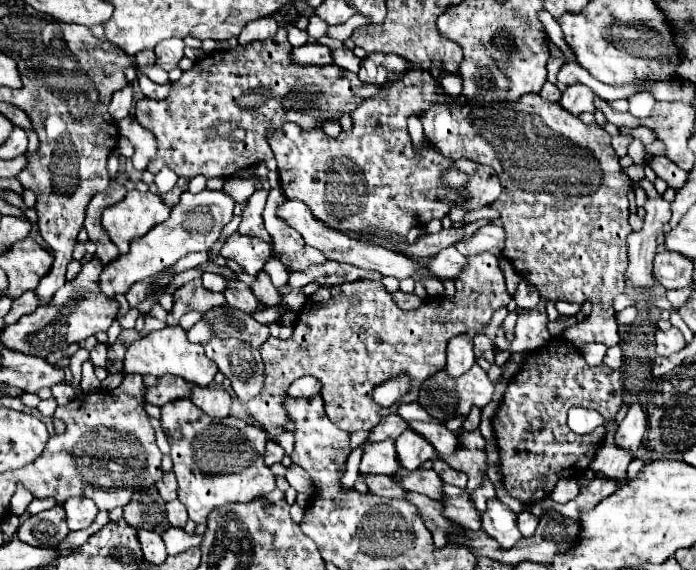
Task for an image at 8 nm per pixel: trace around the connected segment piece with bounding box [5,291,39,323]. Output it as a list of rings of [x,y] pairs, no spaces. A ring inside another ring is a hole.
[[[25,291],[21,297],[17,297],[13,301],[13,307],[11,311],[7,313],[7,321],[5,323],[15,323],[19,317],[35,311],[39,307],[39,297],[35,291]]]

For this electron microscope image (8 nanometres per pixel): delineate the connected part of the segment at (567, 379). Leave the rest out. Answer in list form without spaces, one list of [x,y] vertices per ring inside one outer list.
[[[549,341],[541,349],[535,349],[509,381],[493,419],[505,489],[521,503],[531,505],[549,497],[559,479],[581,477],[605,439],[605,427],[601,425],[589,435],[575,435],[567,427],[567,409],[591,407],[599,411],[605,421],[613,421],[621,409],[621,391],[619,371],[605,365],[589,367],[581,351],[569,341]]]

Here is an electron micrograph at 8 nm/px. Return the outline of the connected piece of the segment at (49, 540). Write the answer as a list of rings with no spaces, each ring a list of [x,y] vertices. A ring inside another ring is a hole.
[[[61,505],[41,511],[37,515],[25,517],[21,523],[17,537],[23,543],[29,545],[39,545],[39,547],[57,547],[69,533],[67,521],[65,521],[65,511]]]

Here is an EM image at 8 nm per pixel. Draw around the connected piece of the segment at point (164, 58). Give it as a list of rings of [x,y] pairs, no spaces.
[[[165,39],[155,47],[155,55],[157,55],[157,65],[165,71],[171,71],[177,67],[179,59],[183,57],[183,39]]]

